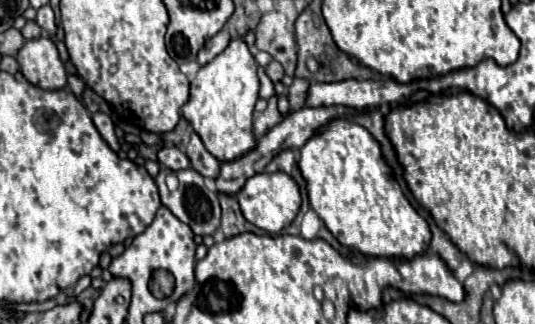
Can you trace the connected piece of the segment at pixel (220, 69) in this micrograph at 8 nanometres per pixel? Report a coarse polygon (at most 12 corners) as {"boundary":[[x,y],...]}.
{"boundary":[[234,37],[190,81],[182,117],[220,161],[256,145],[258,65]]}

